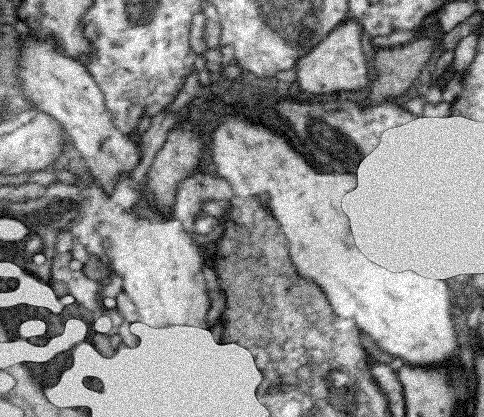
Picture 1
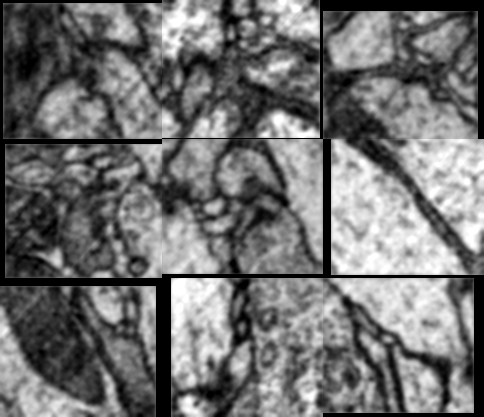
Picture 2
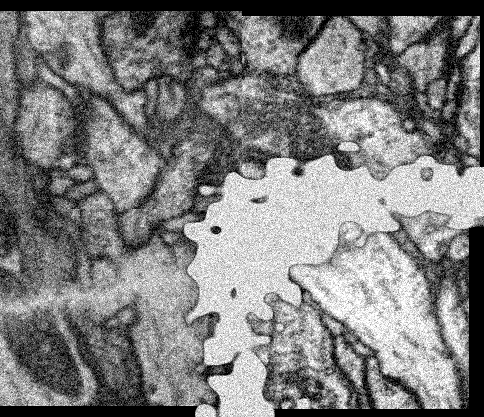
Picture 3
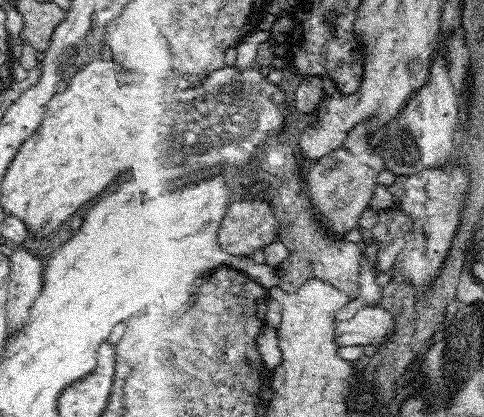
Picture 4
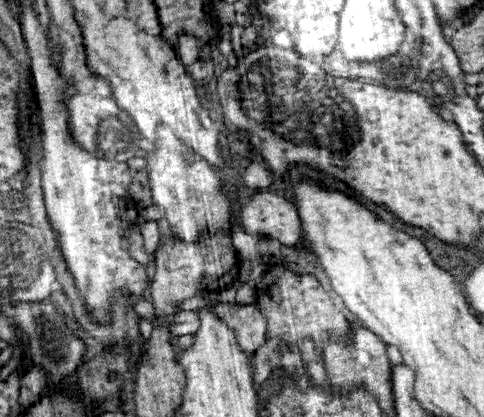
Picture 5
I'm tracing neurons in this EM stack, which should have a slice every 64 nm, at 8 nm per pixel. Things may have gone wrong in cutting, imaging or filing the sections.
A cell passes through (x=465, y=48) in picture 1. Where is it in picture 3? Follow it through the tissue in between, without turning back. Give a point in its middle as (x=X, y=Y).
(x=464, y=48)

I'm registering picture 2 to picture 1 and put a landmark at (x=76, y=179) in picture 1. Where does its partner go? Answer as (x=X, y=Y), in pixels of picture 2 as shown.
(x=118, y=159)

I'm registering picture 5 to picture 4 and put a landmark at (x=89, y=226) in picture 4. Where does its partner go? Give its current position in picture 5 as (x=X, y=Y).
(x=421, y=252)

